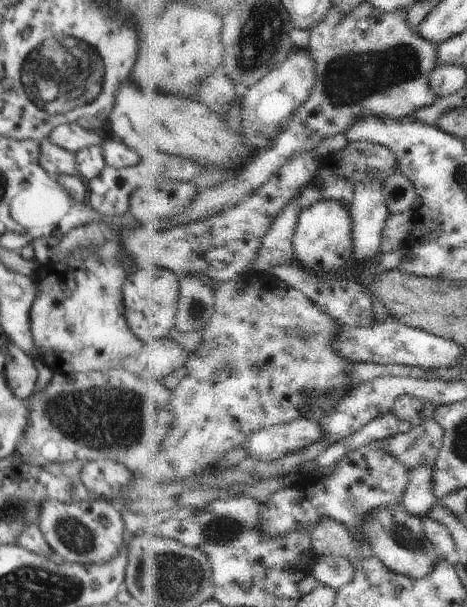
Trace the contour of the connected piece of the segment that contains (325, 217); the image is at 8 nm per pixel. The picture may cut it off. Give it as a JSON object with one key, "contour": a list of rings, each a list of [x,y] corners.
{"contour":[[[320,200],[318,204],[304,211],[299,219],[293,239],[297,261],[316,273],[333,274],[341,271],[355,257],[354,230],[355,223],[350,207],[334,200]]]}

